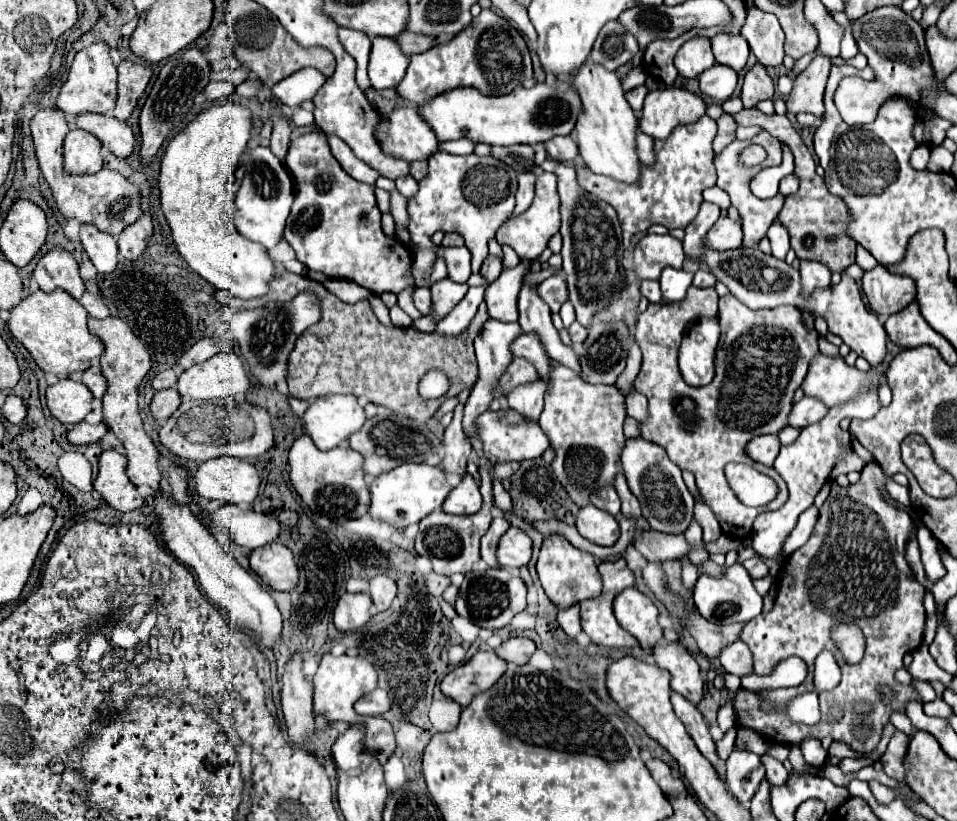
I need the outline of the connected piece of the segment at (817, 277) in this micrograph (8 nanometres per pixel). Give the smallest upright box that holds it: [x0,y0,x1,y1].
[801,262,831,292]

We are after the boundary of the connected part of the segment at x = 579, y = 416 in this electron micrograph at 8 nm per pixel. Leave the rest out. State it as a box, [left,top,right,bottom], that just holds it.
[539,362,625,508]

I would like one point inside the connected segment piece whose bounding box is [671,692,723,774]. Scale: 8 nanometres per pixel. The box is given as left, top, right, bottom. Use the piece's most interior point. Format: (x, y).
(686, 712)

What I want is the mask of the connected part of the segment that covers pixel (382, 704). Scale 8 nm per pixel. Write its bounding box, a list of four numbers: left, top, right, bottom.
[355,688,391,716]

